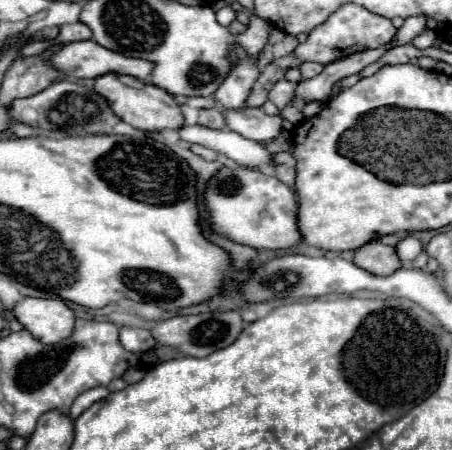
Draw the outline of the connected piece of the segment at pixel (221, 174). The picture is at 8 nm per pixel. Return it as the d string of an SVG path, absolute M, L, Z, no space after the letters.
M223 166L217 170L205 184L203 204L211 232L221 234L231 242L257 250L291 248L301 242L301 232L297 228L295 190L275 176L267 176L255 168Z

